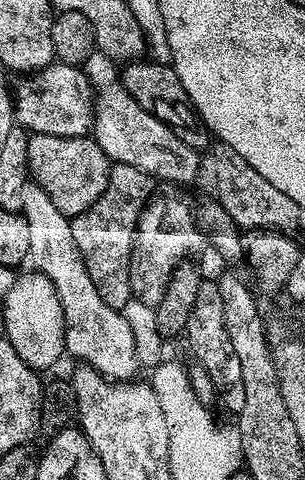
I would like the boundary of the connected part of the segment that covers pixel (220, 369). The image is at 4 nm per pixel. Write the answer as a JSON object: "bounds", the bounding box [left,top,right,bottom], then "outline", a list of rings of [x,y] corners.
{"bounds":[186,281,245,413],"outline":[[[204,281],[201,289],[197,289],[197,301],[193,304],[193,313],[189,313],[186,339],[187,347],[195,358],[194,362],[203,367],[213,383],[218,406],[223,406],[231,413],[237,413],[241,405],[245,405],[245,387],[241,381],[241,369],[233,353],[233,345],[229,342],[229,335],[225,333],[221,293],[214,282]]]}

